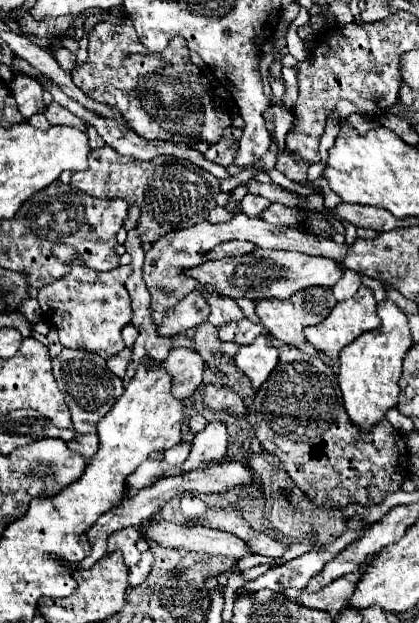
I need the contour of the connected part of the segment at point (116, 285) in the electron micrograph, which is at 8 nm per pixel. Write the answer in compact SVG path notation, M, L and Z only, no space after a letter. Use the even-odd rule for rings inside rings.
M55 244L51 254L61 262L71 262L73 268L67 276L51 286L39 290L39 306L43 310L43 320L47 320L57 332L65 348L95 352L101 358L111 358L125 348L121 330L131 322L131 298L125 290L125 280L131 276L131 264L113 268L109 272L97 272L77 260L77 250L69 244Z

